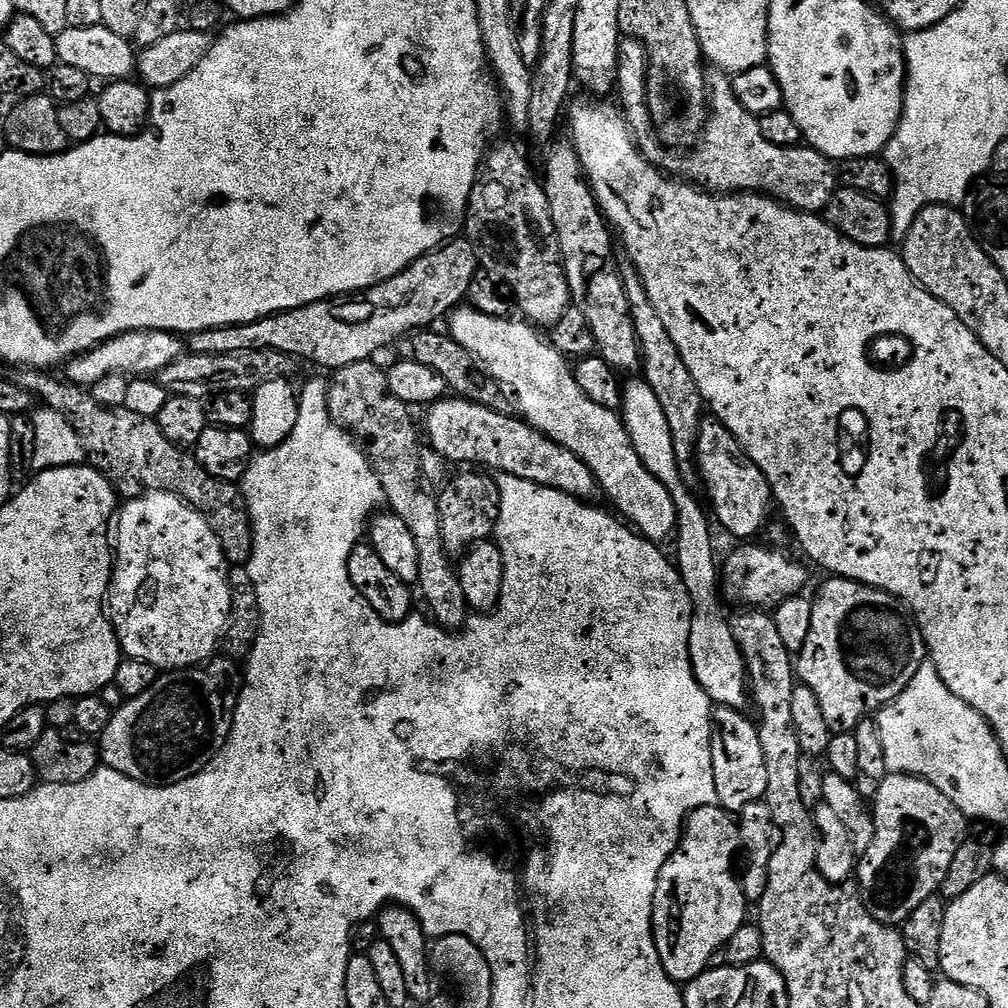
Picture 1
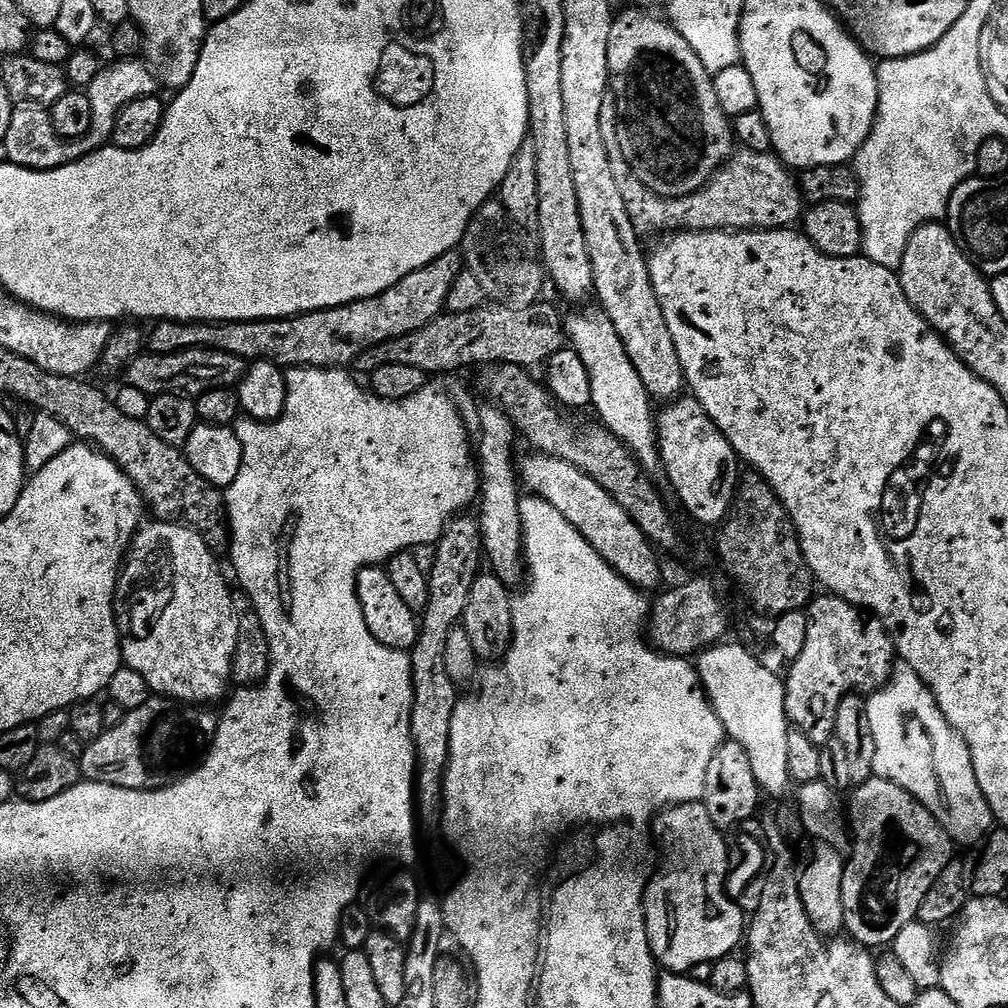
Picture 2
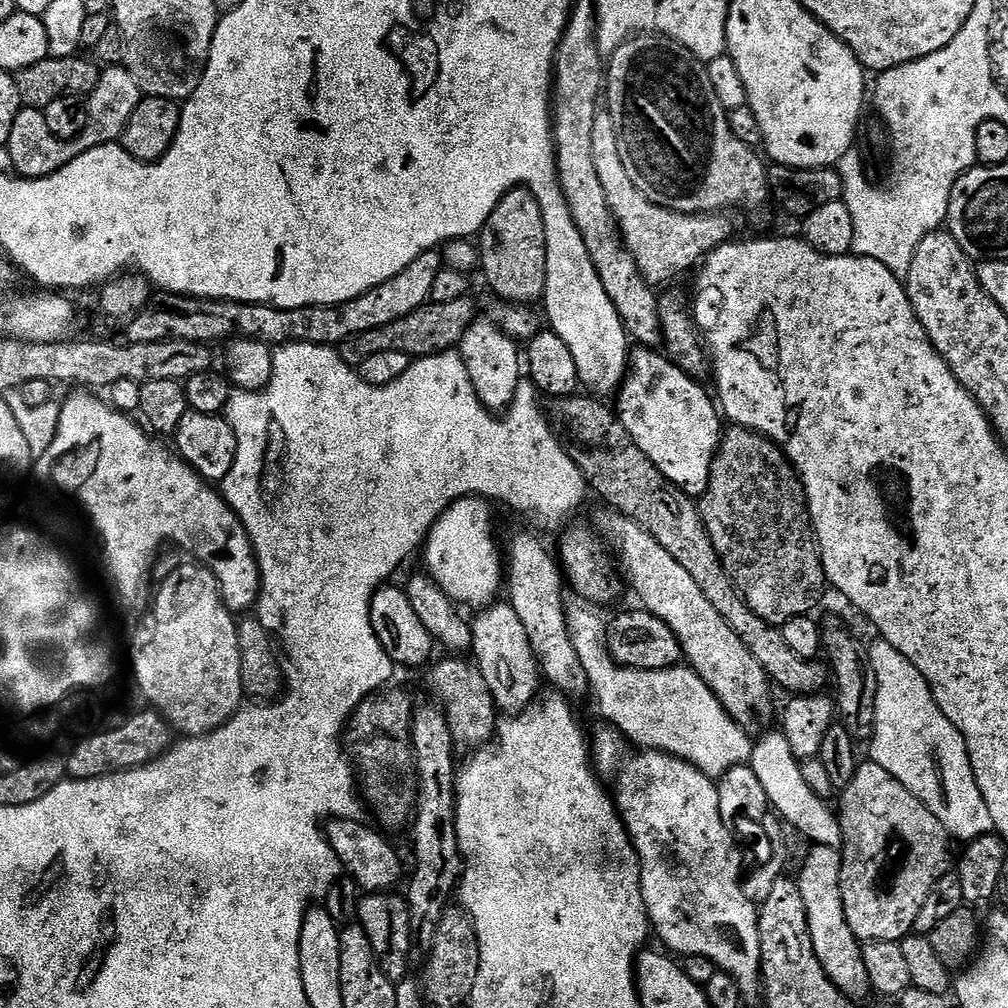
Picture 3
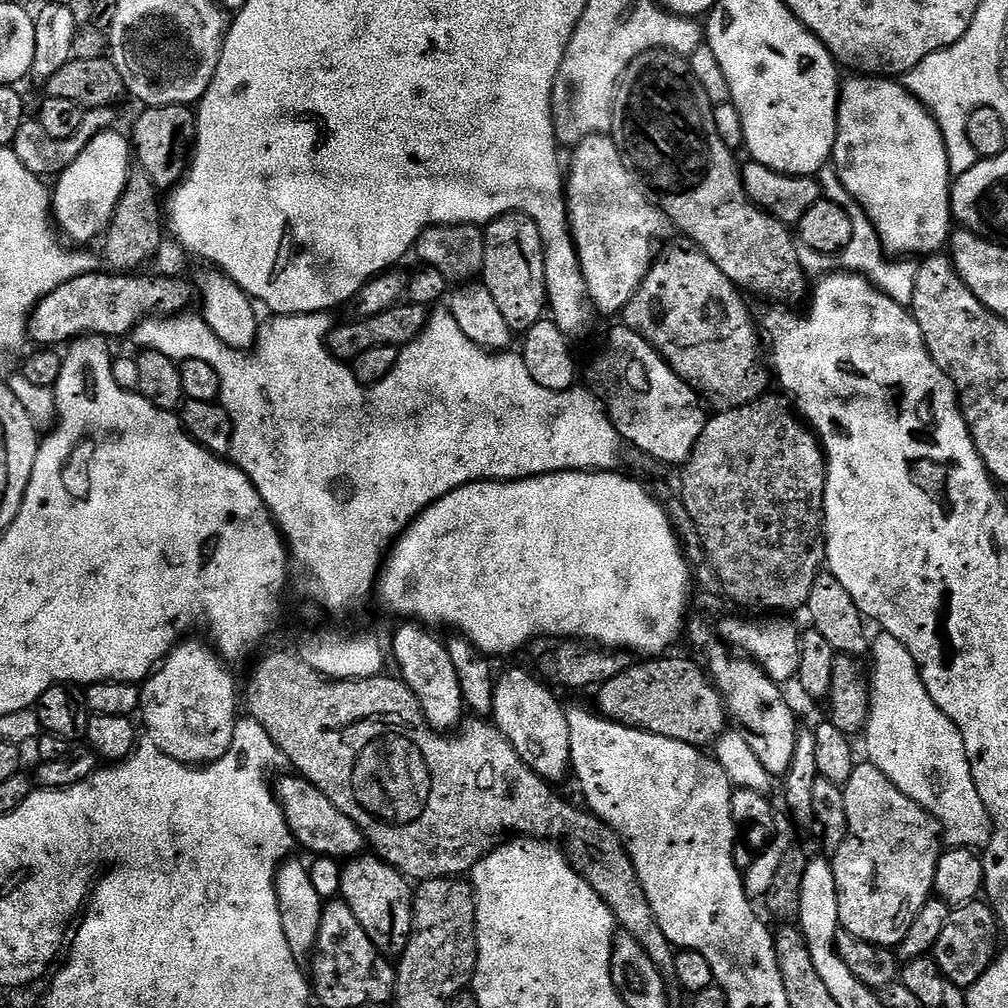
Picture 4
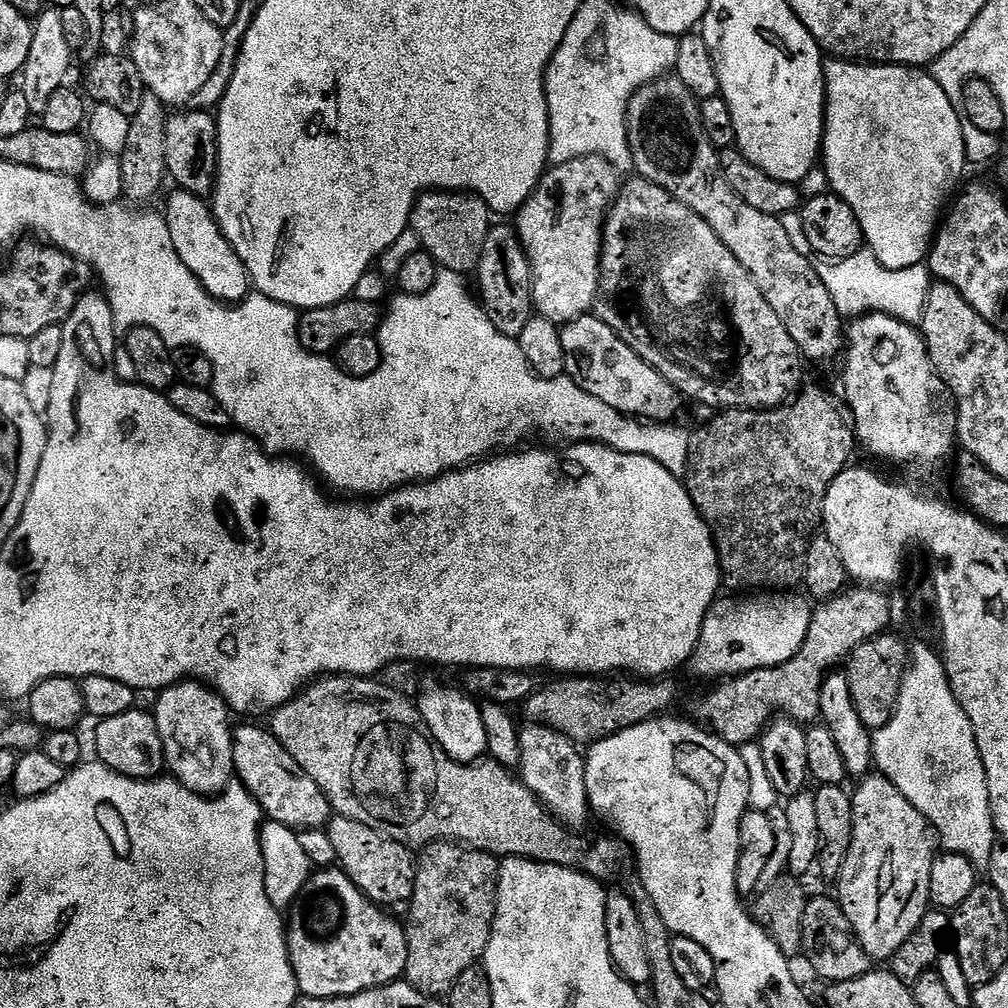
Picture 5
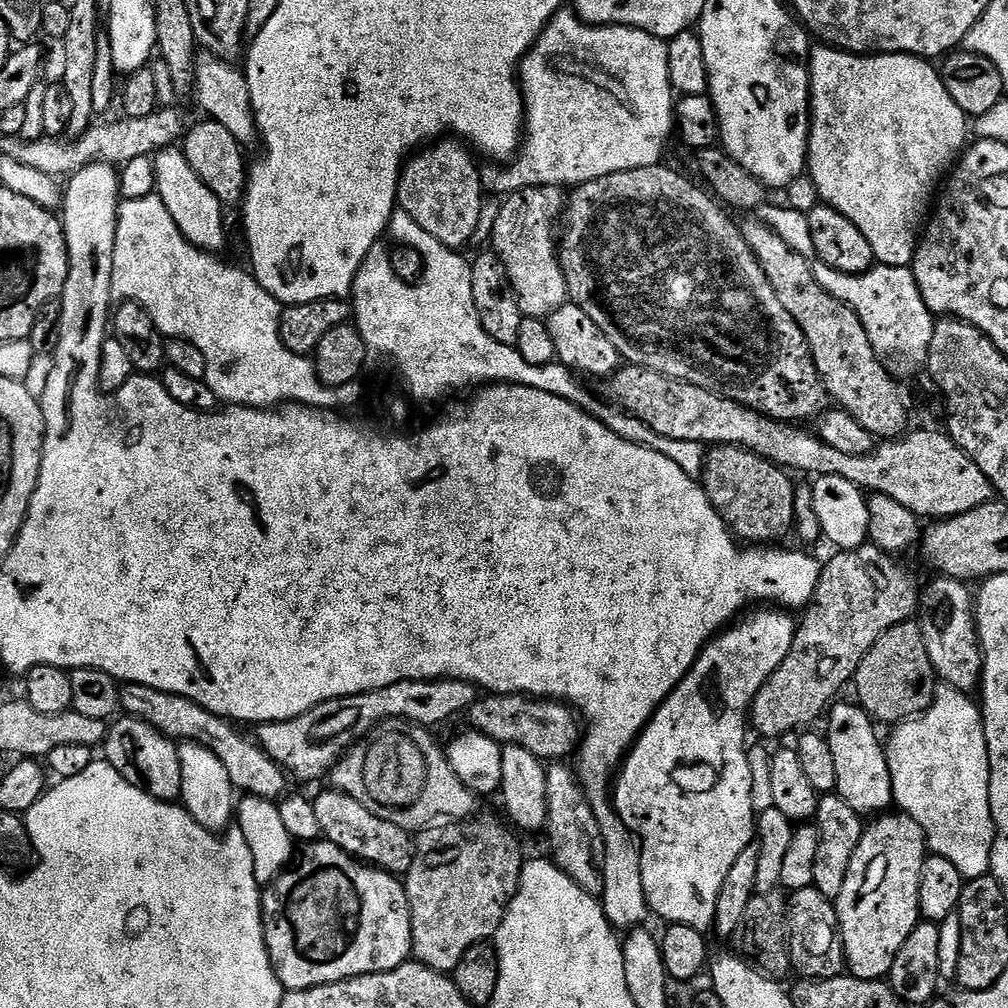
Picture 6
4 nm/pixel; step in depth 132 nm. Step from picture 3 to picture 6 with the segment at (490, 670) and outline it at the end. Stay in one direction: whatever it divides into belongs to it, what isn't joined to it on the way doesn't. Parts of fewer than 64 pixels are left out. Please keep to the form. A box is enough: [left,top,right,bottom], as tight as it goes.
[546,762,604,898]

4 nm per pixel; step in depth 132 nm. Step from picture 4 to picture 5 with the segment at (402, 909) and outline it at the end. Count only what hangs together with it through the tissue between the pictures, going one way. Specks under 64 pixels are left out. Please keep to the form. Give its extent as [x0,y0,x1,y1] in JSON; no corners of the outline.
[326,814,417,910]

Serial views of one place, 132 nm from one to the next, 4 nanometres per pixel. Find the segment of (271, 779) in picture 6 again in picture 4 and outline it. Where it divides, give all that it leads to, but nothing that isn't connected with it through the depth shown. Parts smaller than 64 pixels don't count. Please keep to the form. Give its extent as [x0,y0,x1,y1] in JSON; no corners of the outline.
[274,774,366,858]

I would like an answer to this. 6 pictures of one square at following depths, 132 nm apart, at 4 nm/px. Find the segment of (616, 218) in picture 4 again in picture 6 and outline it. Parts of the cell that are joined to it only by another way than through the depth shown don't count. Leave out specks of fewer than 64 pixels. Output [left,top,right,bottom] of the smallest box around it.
[491,188,570,318]

